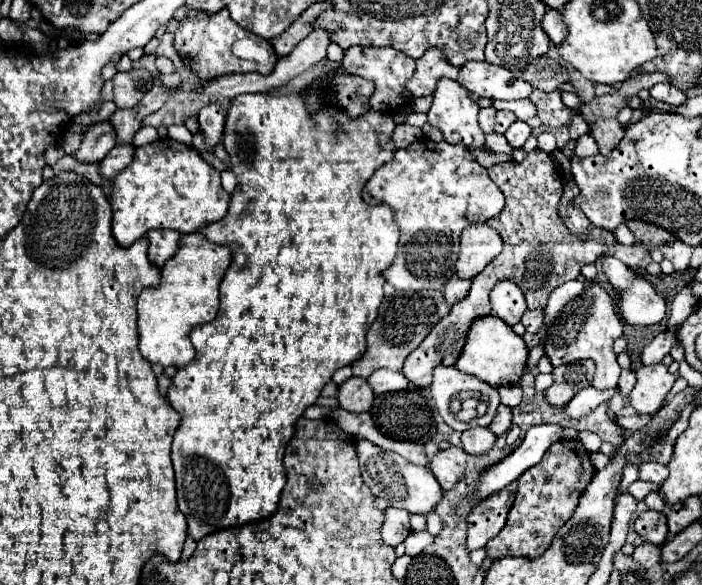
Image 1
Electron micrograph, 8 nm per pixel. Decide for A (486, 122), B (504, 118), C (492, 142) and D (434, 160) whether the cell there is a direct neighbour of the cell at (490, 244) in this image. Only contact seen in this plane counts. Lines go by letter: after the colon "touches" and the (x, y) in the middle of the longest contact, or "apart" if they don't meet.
A: apart
B: apart
C: apart
D: touches (459, 242)

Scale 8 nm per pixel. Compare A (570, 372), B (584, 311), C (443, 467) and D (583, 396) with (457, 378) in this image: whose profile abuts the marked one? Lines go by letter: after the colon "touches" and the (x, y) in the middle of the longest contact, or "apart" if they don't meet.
A: apart
B: apart
C: apart
D: apart

